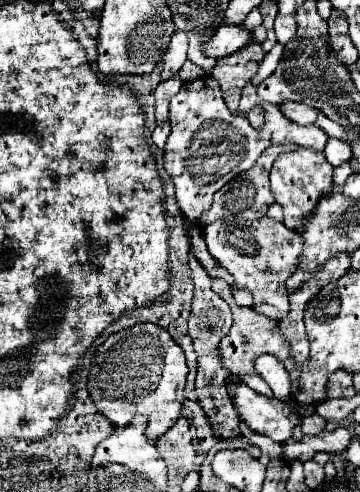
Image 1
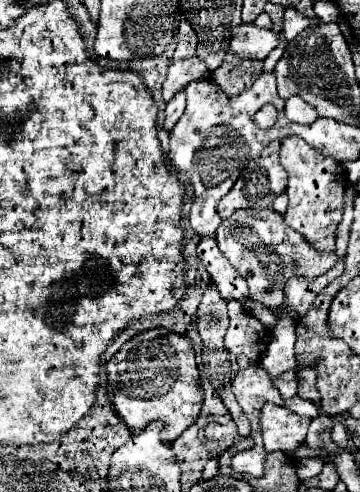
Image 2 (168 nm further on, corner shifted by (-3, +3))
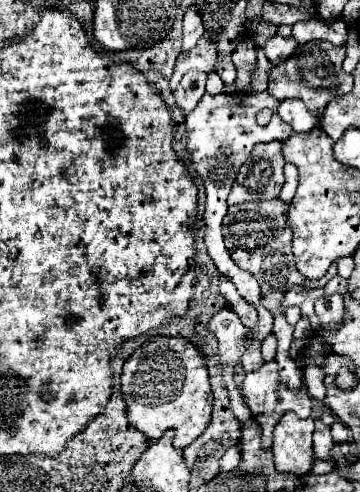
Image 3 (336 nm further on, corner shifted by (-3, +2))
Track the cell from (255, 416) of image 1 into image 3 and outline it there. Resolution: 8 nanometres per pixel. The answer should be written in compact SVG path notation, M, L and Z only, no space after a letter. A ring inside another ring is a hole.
M287 412L281 422L275 426L273 454L277 472L291 472L295 476L305 476L313 462L313 418L299 418L293 412Z

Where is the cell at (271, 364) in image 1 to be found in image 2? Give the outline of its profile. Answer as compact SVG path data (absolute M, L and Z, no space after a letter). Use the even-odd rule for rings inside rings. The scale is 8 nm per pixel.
M283 317L277 321L275 329L271 331L271 341L267 345L267 351L261 359L263 369L267 369L271 379L281 377L287 371L297 371L299 363L293 351L295 345L295 319Z

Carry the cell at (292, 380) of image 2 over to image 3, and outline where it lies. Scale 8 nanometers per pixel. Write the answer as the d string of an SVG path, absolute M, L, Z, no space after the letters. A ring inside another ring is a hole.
M275 198L275 200L263 200L263 202L243 202L243 204L235 204L229 206L227 216L223 220L223 236L225 236L225 246L227 252L231 254L233 262L251 272L255 276L255 280L261 286L263 292L263 306L267 306L267 310L271 310L274 316L273 334L277 338L277 351L275 360L278 364L278 372L281 374L281 380L285 384L289 384L291 388L301 386L303 384L303 374L299 372L299 368L295 366L293 360L289 360L289 349L293 339L294 327L287 323L285 312L281 307L283 304L283 294L287 290L291 290L291 286L323 286L325 282L329 282L335 274L337 274L337 264L333 264L323 280L305 280L293 262L293 254L291 254L291 228L287 224L287 202Z

